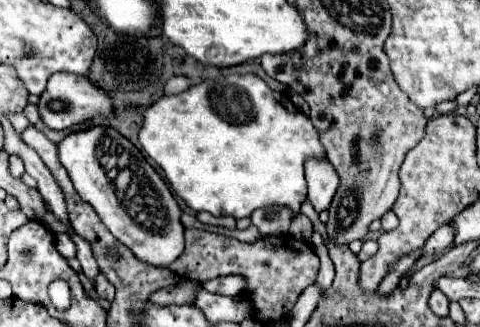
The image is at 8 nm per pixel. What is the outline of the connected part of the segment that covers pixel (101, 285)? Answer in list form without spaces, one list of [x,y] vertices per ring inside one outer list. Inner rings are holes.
[[[97,275],[97,279],[95,279],[95,289],[97,289],[99,297],[107,297],[107,301],[111,301],[113,295],[115,295],[115,287],[105,279],[105,275]]]

